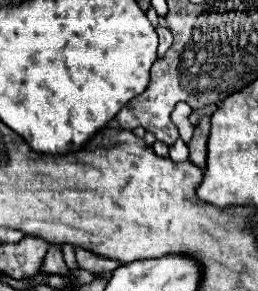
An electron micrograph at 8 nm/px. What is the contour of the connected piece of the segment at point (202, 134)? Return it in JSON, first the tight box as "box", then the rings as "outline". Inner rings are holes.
{"box":[188,118,210,170],"outline":[[[202,118],[200,124],[194,130],[192,140],[188,142],[188,148],[190,148],[188,160],[194,162],[202,170],[206,168],[206,142],[208,142],[208,134],[210,134],[210,118]]]}

